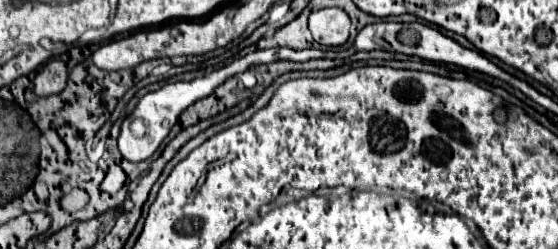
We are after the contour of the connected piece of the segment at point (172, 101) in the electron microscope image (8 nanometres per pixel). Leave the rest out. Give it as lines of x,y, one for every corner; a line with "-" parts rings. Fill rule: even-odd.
250,53
250,55
246,55
246,57
242,57
242,59
234,61
234,63
226,65
226,67
222,67
222,69
210,73
210,75
206,75
206,77
198,77
198,79
188,81
188,83
186,83
186,81
168,83
168,85
160,87
158,91
144,95
144,97
138,101
136,109
134,109
134,111
124,119
124,123
122,123
120,137
118,137
118,149
120,149
122,157
124,157
126,161
130,161
130,163
140,163
140,161
152,157
154,151
160,147
160,143
162,143
162,141
166,139
166,135
170,133
170,129
176,125
180,113
182,113
186,107
190,107
192,103
196,103
196,101
202,99
202,97
208,97
210,93
214,93
214,89
216,89
218,85
222,85
224,81
228,81
230,77
234,77
234,75
238,75
238,73
248,71
252,65
254,65
254,53

